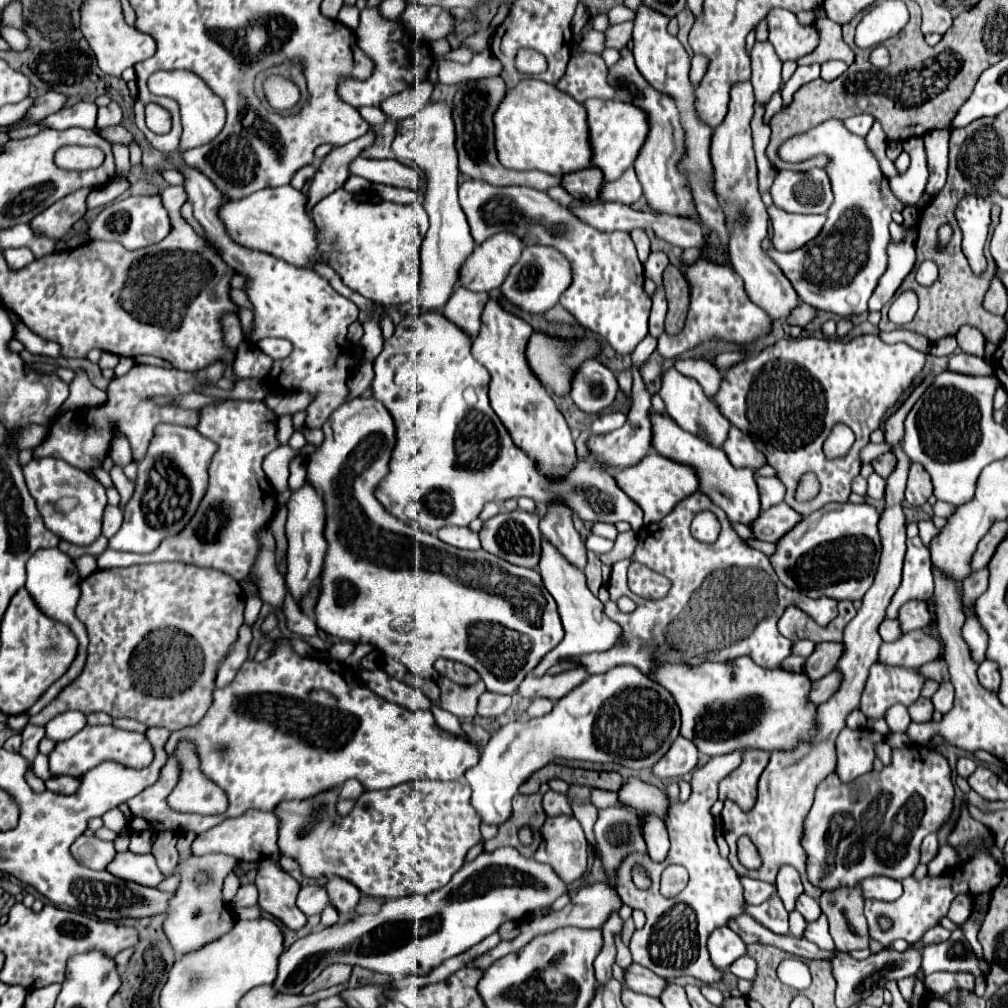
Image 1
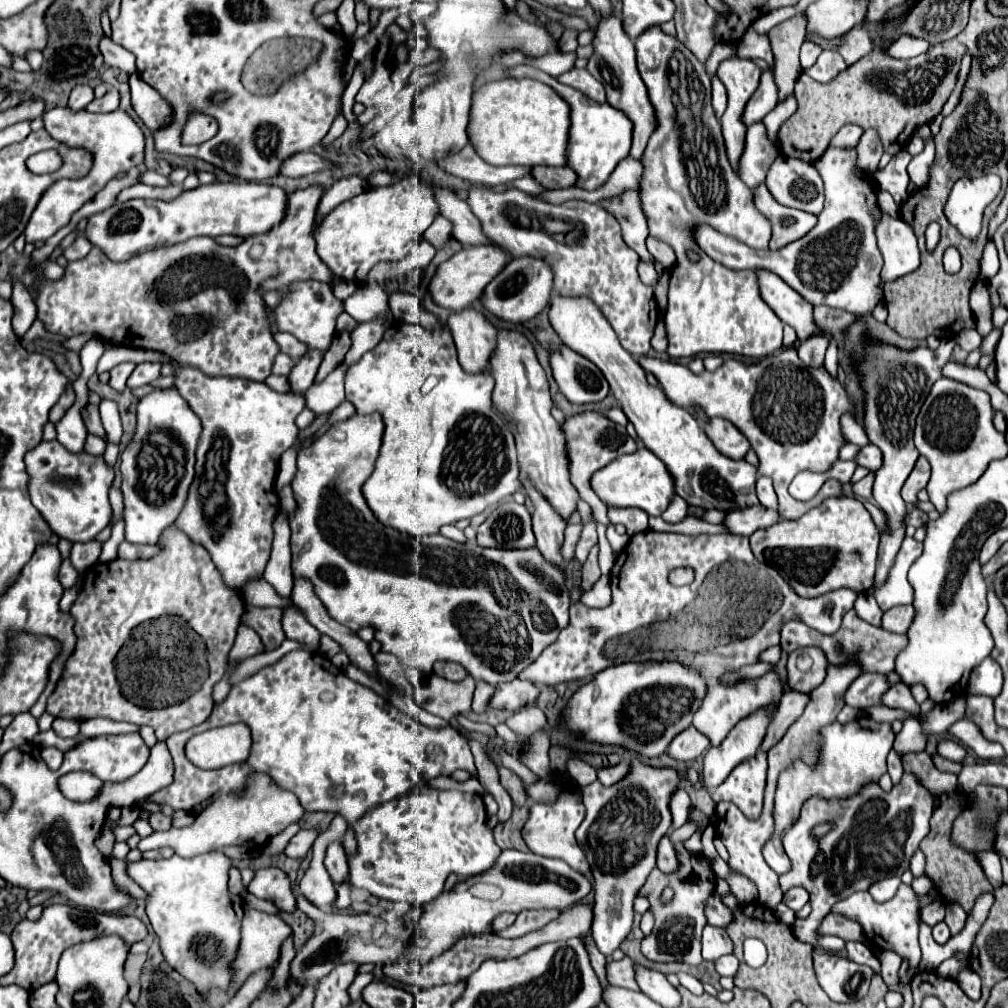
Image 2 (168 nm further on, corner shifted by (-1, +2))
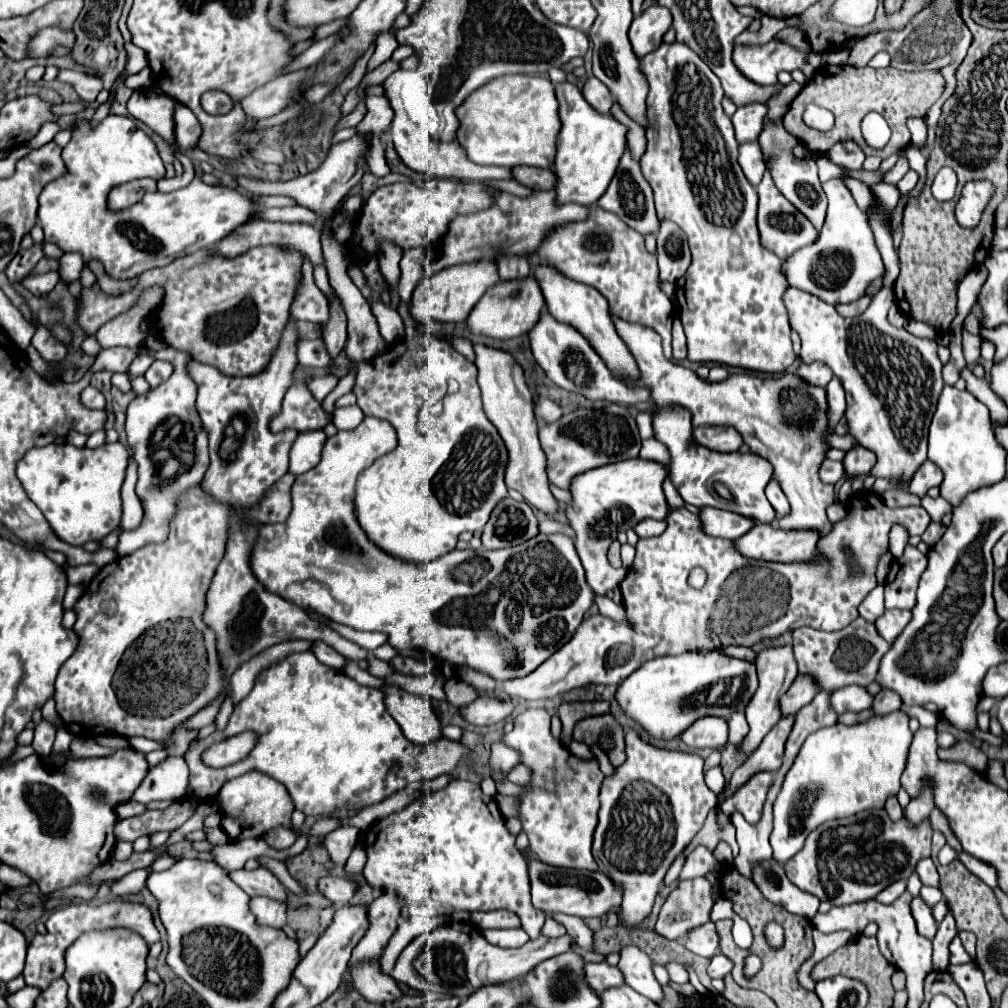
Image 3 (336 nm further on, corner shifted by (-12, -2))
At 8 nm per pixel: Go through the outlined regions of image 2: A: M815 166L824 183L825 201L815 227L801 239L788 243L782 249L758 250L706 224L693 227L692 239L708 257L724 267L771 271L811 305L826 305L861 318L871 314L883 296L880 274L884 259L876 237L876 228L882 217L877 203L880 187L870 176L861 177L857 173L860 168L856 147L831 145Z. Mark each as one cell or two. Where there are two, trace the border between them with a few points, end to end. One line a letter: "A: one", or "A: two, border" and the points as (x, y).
A: one

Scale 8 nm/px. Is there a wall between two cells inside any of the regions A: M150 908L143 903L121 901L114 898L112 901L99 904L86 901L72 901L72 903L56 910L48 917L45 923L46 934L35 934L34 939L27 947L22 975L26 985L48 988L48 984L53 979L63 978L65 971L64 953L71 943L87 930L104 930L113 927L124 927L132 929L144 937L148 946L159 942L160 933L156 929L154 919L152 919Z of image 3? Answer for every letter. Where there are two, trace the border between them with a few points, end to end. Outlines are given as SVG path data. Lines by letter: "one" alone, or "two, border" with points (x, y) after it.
A: one

